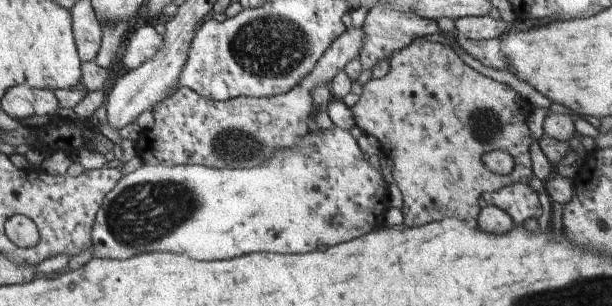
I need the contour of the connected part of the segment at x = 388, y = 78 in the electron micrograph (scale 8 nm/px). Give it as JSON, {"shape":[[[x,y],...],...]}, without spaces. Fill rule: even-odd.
{"shape":[[[426,37],[415,38],[405,49],[397,50],[388,64],[390,68],[385,77],[372,77],[362,85],[361,96],[352,112],[357,127],[363,134],[374,135],[387,157],[393,157],[395,151],[397,171],[392,171],[392,176],[401,191],[405,228],[416,228],[445,218],[457,218],[475,228],[481,210],[481,195],[508,185],[529,185],[534,177],[529,155],[534,138],[527,126],[527,118],[534,107],[521,94],[471,68],[450,45],[432,42]],[[498,149],[514,157],[514,168],[507,175],[492,173],[481,161],[481,154]]]}

